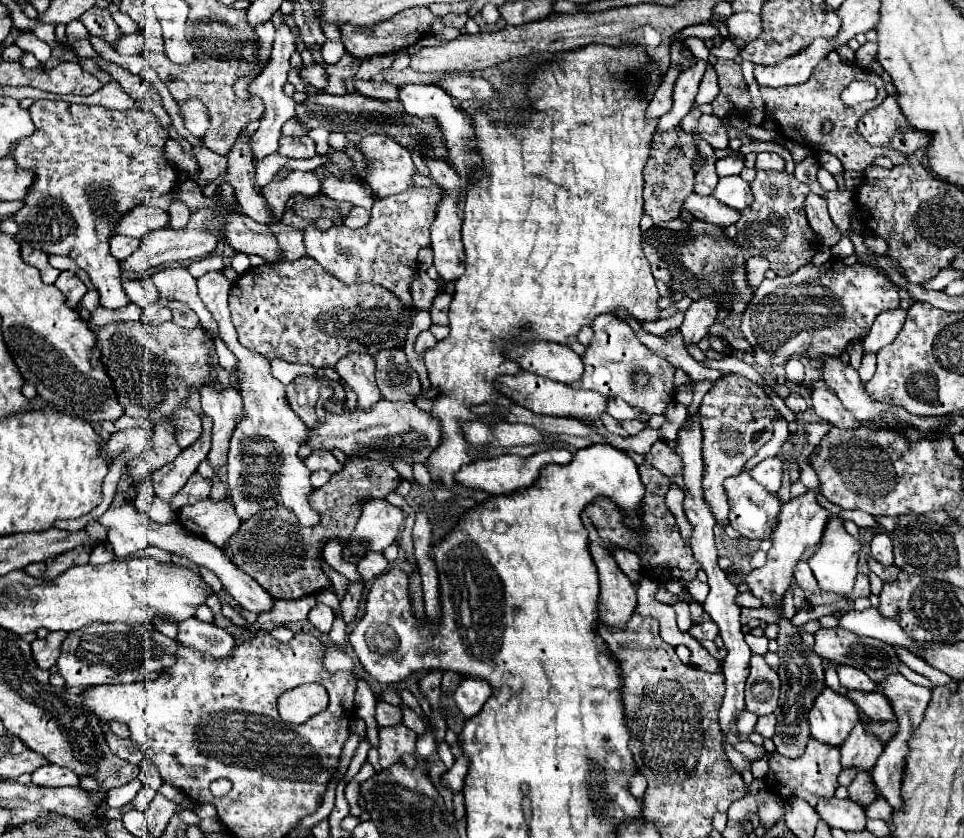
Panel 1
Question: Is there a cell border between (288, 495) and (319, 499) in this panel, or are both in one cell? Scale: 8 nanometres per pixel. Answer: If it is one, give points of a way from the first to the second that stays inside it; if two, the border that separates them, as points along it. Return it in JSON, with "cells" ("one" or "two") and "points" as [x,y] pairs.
{"cells":"two","points":[[254,515],[262,510],[282,505],[292,510],[303,527],[316,527],[321,523],[320,514],[308,504],[308,496],[315,489]]}

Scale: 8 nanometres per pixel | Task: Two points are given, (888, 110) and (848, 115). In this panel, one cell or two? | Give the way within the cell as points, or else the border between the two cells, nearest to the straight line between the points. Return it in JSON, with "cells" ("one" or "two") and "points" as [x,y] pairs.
{"cells":"two","points":[[887,95],[880,106],[866,112],[858,120],[857,131],[869,145],[875,147],[883,146],[885,149],[892,149],[909,157]]}

